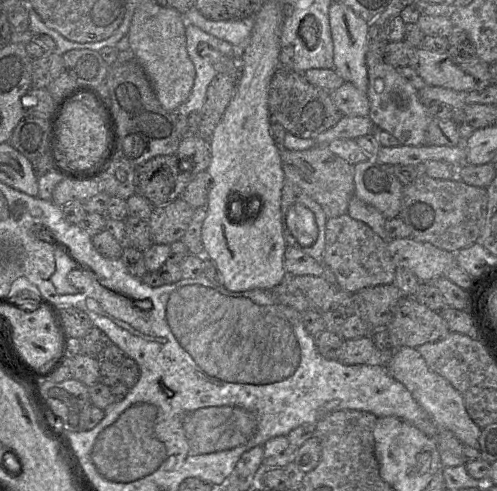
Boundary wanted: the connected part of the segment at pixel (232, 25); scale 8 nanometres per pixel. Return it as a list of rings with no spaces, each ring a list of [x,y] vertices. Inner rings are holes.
[[[194,6],[185,14],[187,23],[230,43],[238,51],[247,45],[253,27],[253,16],[234,21],[215,21],[205,18]]]

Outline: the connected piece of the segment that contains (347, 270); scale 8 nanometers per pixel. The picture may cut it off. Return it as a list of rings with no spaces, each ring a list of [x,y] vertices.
[[[348,214],[330,218],[326,222],[325,248],[321,262],[333,272],[338,287],[348,293],[356,293],[367,287],[393,284],[397,267],[390,255],[388,242],[368,225]]]

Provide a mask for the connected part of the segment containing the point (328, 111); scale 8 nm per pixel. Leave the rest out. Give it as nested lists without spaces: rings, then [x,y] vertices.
[[[279,68],[273,75],[268,90],[268,110],[271,124],[280,124],[287,133],[302,139],[316,139],[324,131],[335,126],[343,117],[343,113],[336,107],[330,97],[330,92],[309,83],[303,73],[290,68]]]

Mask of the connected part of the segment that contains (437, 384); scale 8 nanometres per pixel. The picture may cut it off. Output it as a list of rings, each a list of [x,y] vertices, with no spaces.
[[[416,348],[396,349],[387,365],[390,375],[401,382],[439,429],[451,431],[463,445],[476,445],[481,428],[470,418],[461,394],[441,375],[431,370]]]

